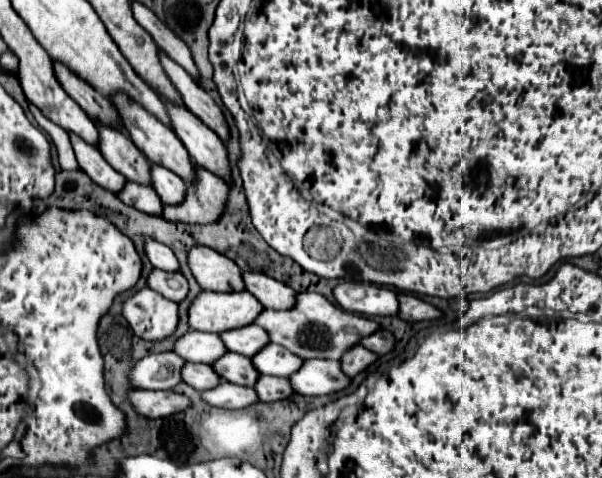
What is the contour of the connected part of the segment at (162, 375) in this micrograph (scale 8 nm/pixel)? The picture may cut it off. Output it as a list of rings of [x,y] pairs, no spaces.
[[[151,353],[145,359],[137,361],[135,367],[129,373],[129,379],[133,387],[137,389],[173,389],[179,385],[181,369],[185,365],[185,359],[177,353]]]

